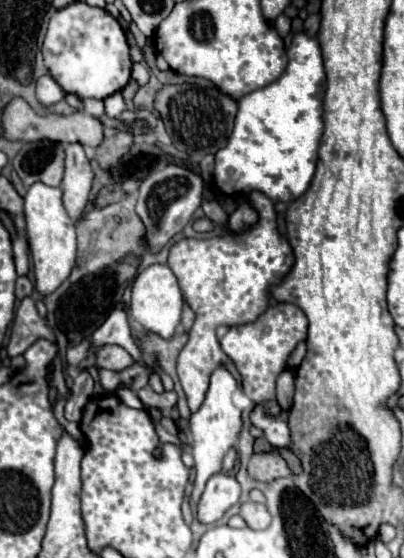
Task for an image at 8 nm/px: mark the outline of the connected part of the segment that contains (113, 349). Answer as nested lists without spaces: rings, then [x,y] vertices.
[[[102,345],[96,349],[96,369],[126,369],[132,365],[132,357],[118,345]]]

